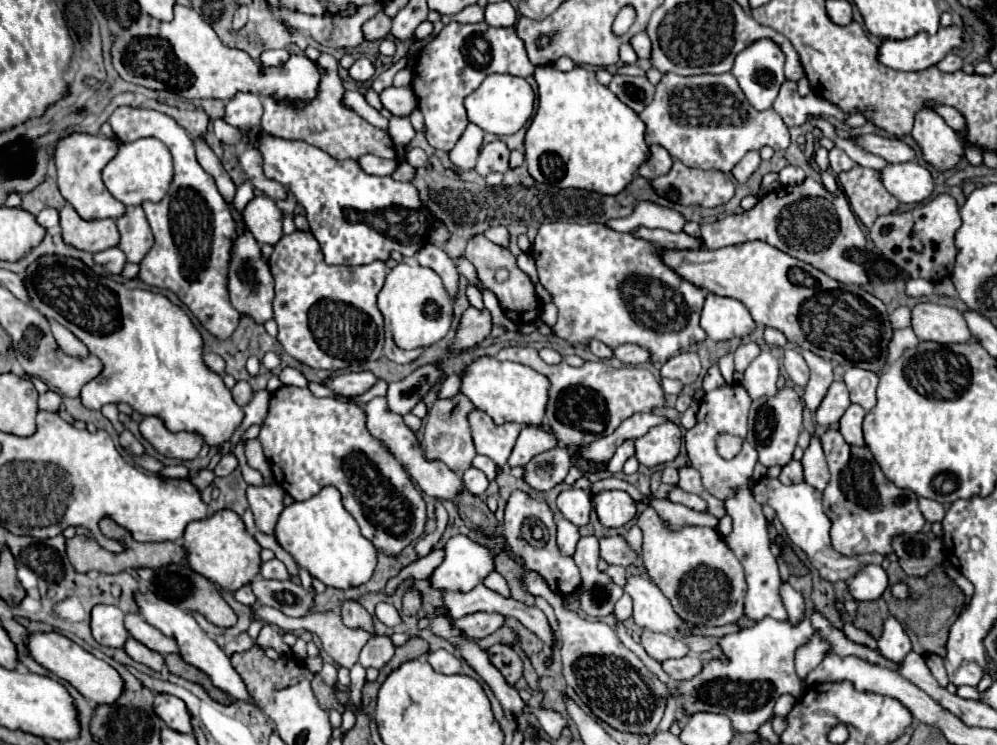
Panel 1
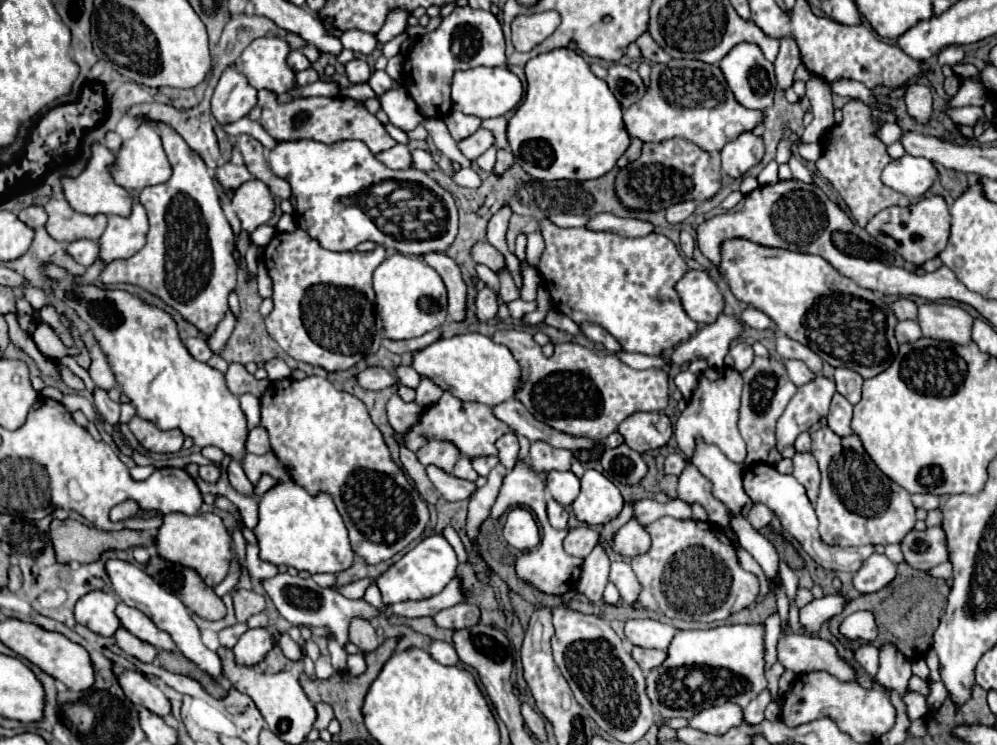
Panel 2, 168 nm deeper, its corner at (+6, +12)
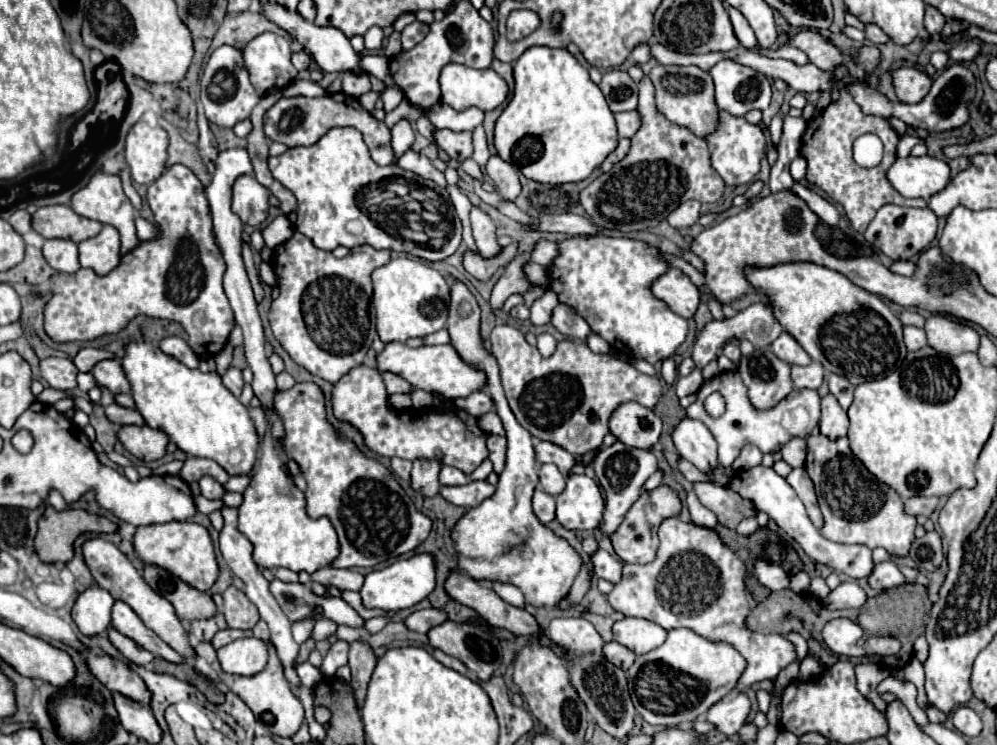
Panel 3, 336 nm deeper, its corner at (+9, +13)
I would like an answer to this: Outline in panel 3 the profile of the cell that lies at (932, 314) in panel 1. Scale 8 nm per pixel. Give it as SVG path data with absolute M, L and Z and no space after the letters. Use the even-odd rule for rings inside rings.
M947 315L927 317L925 333L929 345L939 353L961 355L967 351L975 353L979 349L979 333L973 327L963 325L961 321L951 319Z

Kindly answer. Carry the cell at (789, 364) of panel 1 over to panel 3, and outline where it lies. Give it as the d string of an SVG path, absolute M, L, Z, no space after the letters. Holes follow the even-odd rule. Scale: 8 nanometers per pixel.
M813 361L805 367L799 367L799 365L793 365L793 371L791 371L791 377L793 377L793 383L797 389L819 389L821 383L823 383L823 365Z

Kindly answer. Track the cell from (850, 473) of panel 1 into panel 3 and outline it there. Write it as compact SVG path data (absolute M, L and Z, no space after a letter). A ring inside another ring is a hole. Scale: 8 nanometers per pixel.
M821 433L807 437L805 471L809 473L819 497L819 507L825 517L821 533L827 539L849 545L865 545L869 549L883 547L893 557L909 555L909 547L915 539L915 517L907 515L903 511L903 499L889 485L875 479L851 453L847 437L843 443L831 441Z

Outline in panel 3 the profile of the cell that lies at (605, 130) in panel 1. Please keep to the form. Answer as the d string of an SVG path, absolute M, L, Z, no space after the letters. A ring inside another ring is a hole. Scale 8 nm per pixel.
M529 47L513 63L515 89L513 97L495 121L493 145L497 155L515 165L527 179L561 185L587 179L605 157L617 147L617 127L611 109L601 93L601 89L589 79L589 71L567 51L551 47Z

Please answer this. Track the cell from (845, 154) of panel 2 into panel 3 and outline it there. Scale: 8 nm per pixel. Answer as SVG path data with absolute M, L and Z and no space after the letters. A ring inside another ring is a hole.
M841 89L839 91L839 99L835 103L829 103L819 115L815 115L809 125L807 131L801 139L801 155L807 161L807 175L805 179L819 187L821 191L825 191L833 201L837 201L839 205L843 205L845 215L849 217L851 225L855 231L865 233L867 225L873 221L875 213L887 205L887 203L895 203L895 205L905 205L905 207L925 207L927 203L923 199L905 199L903 195L899 195L891 183L887 181L885 173L889 169L889 165L893 165L893 161L897 159L897 143L899 143L899 135L891 129L889 121L877 115L867 115L861 111L861 107L853 101L851 93ZM865 133L875 133L883 145L885 145L885 155L883 161L873 167L873 169L865 169L859 167L853 161L851 149L853 149L853 141L859 135Z

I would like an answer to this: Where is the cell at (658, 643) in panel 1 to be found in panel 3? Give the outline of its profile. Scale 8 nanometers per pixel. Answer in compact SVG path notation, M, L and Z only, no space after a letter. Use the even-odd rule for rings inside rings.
M625 617L621 621L615 621L613 639L625 645L627 649L631 649L633 653L643 655L643 653L653 651L665 641L665 629L659 629L659 625L647 619Z

